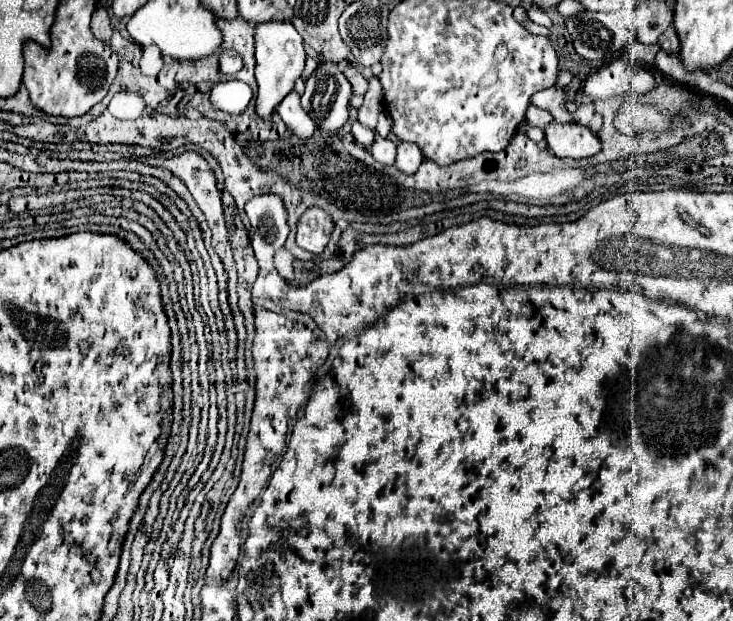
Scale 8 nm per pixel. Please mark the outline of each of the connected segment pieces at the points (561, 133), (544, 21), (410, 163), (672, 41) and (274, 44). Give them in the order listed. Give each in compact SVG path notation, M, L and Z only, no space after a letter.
M551 121L545 127L547 147L557 157L593 157L601 151L601 143L589 127L581 123L557 123Z
M532 6L527 12L530 20L538 25L545 26L547 28L552 27L552 22L548 17L547 13L537 6Z
M399 141L399 145L397 145L397 159L395 159L395 165L397 165L403 173L407 173L407 175L415 173L415 171L419 169L419 165L423 163L423 159L425 159L425 157L423 157L423 153L419 151L417 145Z
M669 27L669 29L665 29L665 31L661 33L659 45L661 45L661 49L667 51L667 53L675 53L675 55L679 53L679 39L677 39L677 33L675 33L673 27Z
M259 23L255 27L255 57L255 113L261 115L261 119L267 119L273 113L273 109L283 101L283 97L293 89L295 79L301 77L307 55L303 51L301 35L291 23Z

